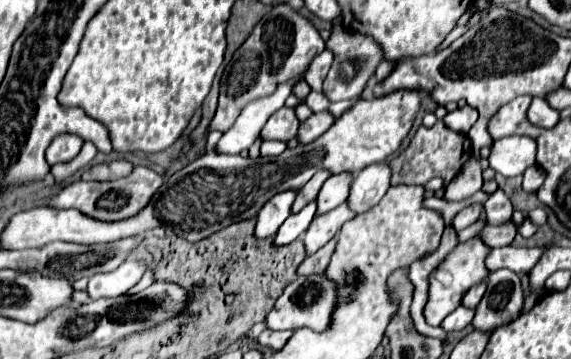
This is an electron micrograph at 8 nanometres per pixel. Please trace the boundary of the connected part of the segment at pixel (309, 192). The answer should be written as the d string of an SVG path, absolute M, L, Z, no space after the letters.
M317 171L317 175L305 185L305 187L301 187L299 189L299 193L297 193L297 199L295 199L295 203L293 203L293 213L297 213L297 211L301 211L307 203L311 203L311 201L315 201L317 199L317 193L319 193L319 189L321 189L321 185L327 181L331 177L331 173L329 171Z

